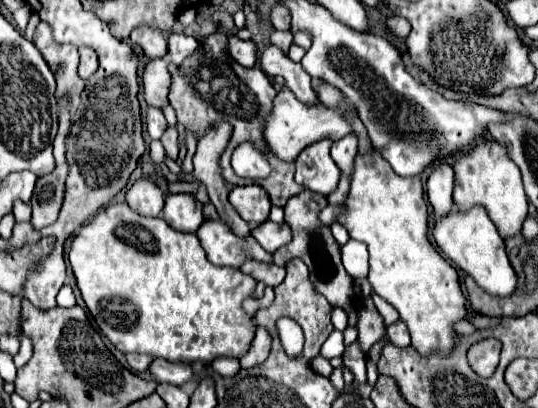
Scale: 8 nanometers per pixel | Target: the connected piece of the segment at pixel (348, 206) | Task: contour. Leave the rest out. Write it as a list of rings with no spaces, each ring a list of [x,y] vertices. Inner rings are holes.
[[[371,148],[367,154],[355,156],[355,166],[351,172],[351,188],[347,200],[337,216],[337,222],[347,228],[353,240],[365,242],[369,248],[369,282],[373,290],[383,296],[407,324],[411,334],[411,346],[417,348],[421,356],[435,350],[447,352],[453,346],[453,322],[465,318],[465,298],[459,286],[457,270],[435,250],[427,238],[427,204],[423,200],[421,176],[399,176],[383,160],[383,156]]]

